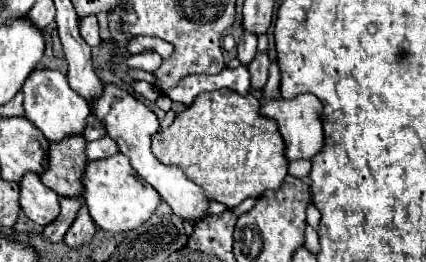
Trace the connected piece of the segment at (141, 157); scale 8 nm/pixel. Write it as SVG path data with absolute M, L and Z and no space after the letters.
M105 84L103 92L89 102L89 108L91 114L101 120L101 124L105 124L107 136L117 142L119 152L131 160L133 170L161 194L161 198L173 208L177 216L181 216L183 220L201 220L207 216L205 210L209 200L205 192L197 184L193 184L177 166L165 166L153 156L151 136L159 130L159 120L153 110L149 110L141 100L137 100L117 84Z

